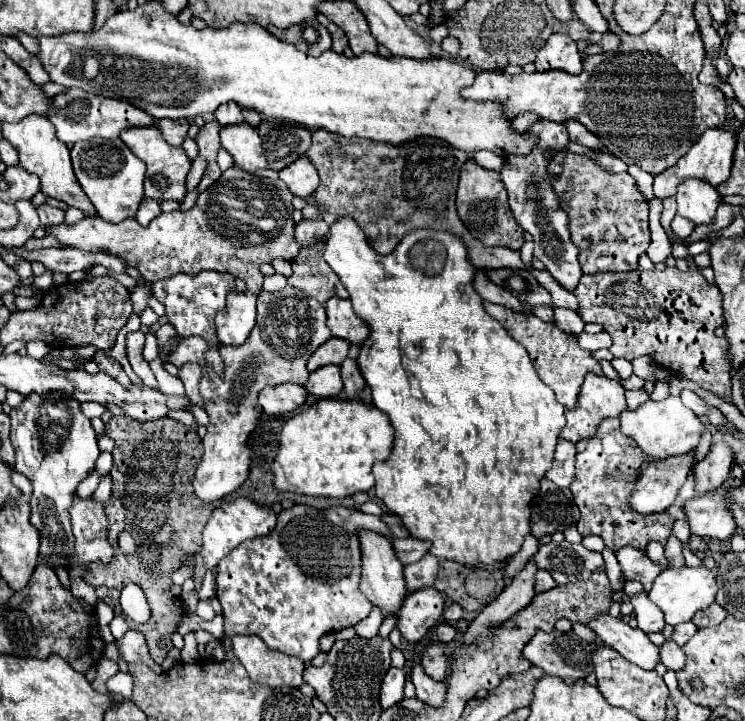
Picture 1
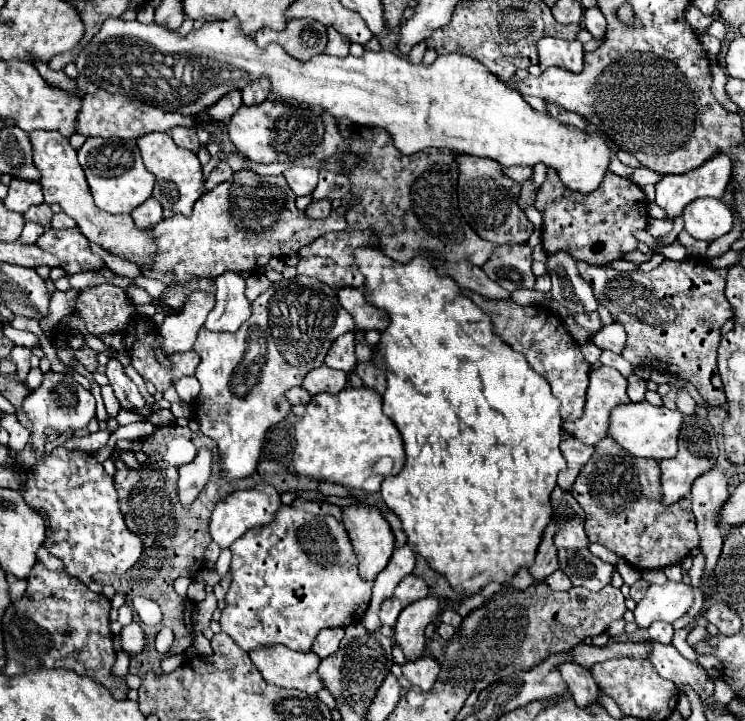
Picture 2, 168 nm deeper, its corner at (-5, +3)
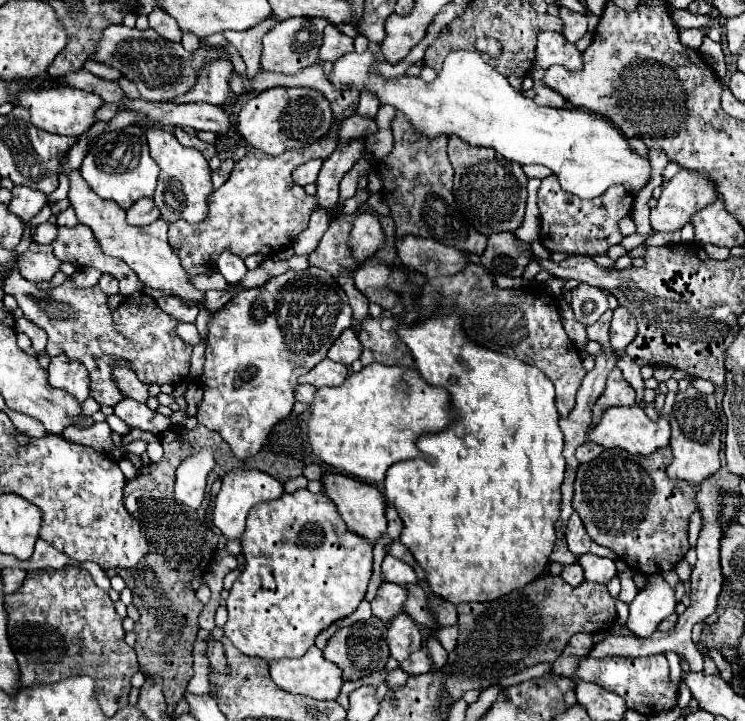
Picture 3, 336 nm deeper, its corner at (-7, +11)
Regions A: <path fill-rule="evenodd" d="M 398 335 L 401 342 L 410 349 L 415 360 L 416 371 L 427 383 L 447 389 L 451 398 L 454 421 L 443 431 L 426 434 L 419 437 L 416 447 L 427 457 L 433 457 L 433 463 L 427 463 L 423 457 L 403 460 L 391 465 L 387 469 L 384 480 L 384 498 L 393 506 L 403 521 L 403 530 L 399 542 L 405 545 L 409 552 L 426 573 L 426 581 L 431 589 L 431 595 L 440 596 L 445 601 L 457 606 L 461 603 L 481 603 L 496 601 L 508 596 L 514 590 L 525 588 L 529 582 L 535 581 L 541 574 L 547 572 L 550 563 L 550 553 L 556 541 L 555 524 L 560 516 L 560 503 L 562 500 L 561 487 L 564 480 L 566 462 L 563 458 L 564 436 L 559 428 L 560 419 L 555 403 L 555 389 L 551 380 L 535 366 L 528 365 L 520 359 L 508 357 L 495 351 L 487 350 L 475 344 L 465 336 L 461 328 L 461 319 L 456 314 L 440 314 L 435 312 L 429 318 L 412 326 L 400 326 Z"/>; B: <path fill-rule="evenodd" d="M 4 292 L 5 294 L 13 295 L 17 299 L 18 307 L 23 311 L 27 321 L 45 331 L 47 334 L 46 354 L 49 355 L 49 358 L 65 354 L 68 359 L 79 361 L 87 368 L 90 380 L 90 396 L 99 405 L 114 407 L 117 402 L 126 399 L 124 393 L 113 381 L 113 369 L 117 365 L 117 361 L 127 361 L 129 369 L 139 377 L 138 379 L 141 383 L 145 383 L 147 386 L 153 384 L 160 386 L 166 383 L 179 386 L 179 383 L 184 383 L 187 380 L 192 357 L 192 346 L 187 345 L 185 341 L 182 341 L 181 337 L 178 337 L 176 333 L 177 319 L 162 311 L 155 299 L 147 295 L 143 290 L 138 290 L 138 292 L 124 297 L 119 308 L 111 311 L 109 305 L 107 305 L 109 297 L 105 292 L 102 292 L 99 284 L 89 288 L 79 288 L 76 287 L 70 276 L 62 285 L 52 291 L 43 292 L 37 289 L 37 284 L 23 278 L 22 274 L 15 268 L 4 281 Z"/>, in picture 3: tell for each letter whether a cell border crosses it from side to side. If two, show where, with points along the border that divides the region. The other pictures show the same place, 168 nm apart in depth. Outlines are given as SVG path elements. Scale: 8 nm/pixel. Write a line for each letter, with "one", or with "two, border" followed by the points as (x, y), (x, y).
A: one
B: one

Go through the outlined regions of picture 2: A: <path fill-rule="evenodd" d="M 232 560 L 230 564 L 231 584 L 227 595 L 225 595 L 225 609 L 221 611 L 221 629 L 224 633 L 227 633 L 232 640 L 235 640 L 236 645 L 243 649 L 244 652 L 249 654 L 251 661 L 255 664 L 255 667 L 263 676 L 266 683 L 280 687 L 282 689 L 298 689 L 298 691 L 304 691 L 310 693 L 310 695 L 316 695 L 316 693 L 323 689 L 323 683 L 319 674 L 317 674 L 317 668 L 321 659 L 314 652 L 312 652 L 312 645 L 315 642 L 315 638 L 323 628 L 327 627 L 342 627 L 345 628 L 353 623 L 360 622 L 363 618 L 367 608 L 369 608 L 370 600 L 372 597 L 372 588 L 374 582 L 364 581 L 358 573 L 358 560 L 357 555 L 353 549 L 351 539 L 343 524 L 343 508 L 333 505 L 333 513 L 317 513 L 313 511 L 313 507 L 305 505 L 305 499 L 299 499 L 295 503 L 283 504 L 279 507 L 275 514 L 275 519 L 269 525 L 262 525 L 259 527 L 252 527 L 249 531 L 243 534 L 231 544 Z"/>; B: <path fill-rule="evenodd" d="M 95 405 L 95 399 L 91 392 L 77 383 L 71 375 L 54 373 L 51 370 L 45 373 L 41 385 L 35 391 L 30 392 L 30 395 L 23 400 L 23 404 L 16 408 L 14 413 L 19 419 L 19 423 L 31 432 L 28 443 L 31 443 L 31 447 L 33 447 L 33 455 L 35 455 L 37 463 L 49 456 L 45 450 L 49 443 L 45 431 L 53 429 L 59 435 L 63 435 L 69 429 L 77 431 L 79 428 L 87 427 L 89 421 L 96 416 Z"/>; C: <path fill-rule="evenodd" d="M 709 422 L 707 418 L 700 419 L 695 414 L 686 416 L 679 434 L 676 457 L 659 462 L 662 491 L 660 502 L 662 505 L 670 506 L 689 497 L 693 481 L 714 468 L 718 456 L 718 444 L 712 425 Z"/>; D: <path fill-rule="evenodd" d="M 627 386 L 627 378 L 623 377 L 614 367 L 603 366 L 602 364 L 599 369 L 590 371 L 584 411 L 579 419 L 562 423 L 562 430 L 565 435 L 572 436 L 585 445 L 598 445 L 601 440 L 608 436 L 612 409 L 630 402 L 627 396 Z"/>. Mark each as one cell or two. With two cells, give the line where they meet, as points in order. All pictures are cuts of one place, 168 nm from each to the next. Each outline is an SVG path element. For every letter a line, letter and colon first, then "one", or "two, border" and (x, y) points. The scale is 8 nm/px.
A: two, border (311, 651), (299, 651), (289, 648), (285, 644), (275, 643), (259, 645), (249, 654)
B: one
C: one
D: one

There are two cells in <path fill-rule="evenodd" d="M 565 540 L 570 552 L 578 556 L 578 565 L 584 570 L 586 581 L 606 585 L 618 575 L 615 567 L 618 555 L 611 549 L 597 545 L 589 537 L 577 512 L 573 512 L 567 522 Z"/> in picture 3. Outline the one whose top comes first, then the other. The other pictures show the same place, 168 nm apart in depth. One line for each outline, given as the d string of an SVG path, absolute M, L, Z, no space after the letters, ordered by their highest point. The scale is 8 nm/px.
M573 512L573 515L571 515L571 518L569 518L567 522L565 540L570 552L576 556L589 553L611 560L616 560L616 558L618 558L618 555L615 555L611 549L597 545L597 543L589 537L577 512Z
M586 553L586 555L578 556L578 565L581 565L584 570L586 581L602 583L602 585L606 585L615 575L618 575L615 560L597 555Z

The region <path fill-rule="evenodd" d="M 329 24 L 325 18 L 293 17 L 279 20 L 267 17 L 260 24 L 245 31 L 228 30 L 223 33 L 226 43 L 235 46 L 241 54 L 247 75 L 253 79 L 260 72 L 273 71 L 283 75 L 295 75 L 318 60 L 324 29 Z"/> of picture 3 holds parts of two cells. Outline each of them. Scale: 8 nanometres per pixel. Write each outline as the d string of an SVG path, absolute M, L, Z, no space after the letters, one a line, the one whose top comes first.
M272 16L267 17L260 24L245 31L228 30L223 33L226 43L235 46L241 54L247 75L253 79L260 73L261 52L263 50L262 39L268 31L274 29L275 24L279 21L278 18Z
M293 17L279 20L274 29L263 36L260 72L273 71L283 75L295 75L318 60L324 29L329 24L325 18Z

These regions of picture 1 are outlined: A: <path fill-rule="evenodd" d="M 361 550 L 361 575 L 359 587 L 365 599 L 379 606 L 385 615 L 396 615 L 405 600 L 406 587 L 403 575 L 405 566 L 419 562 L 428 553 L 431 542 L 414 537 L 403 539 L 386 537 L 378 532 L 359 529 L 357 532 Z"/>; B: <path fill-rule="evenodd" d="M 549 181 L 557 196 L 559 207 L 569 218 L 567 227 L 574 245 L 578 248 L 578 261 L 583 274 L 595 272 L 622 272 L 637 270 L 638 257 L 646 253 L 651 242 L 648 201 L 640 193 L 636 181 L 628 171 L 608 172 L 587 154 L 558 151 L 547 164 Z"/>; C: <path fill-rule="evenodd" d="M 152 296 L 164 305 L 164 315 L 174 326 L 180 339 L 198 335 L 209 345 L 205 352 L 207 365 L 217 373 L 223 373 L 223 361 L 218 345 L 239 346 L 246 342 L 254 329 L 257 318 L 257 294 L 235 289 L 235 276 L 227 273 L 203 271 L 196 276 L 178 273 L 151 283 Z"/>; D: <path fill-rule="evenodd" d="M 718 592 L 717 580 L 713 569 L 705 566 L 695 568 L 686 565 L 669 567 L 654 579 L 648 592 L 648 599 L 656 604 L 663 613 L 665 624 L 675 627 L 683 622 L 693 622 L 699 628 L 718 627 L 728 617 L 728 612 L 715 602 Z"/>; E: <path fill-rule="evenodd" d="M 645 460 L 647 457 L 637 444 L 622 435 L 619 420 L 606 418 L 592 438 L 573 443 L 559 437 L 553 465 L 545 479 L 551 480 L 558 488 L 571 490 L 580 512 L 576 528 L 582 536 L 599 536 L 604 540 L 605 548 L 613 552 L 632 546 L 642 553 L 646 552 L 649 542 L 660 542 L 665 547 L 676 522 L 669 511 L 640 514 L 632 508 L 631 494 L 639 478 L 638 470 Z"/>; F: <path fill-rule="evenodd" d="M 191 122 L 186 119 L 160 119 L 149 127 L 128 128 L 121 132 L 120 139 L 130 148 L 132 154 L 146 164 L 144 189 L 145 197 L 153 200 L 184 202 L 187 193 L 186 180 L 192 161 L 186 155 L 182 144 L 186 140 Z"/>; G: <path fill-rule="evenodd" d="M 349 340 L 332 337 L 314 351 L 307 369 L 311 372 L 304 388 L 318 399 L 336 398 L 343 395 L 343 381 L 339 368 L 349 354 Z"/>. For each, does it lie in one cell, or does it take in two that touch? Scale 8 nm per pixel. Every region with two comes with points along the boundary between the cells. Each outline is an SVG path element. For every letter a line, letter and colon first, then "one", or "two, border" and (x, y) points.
A: two, border (392, 538), (390, 541), (394, 555), (403, 567)
B: one
C: two, border (234, 289), (232, 288), (226, 294), (225, 307), (213, 320), (215, 335), (220, 343)
D: two, border (714, 602), (697, 611), (691, 621)
E: two, border (575, 443), (574, 479), (569, 487)
F: two, border (156, 124), (161, 135), (171, 145), (179, 145), (181, 147)
G: two, border (339, 366), (335, 364), (321, 365), (311, 372)

